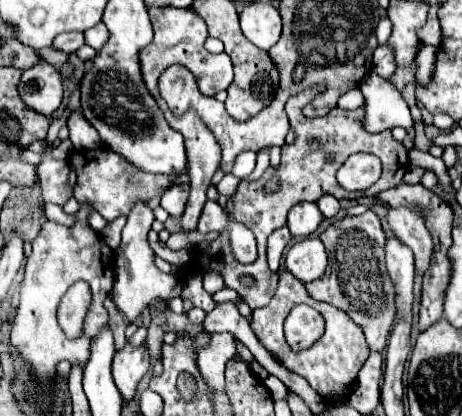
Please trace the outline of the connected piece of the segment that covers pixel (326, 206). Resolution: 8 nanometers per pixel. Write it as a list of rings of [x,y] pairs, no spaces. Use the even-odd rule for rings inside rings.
[[[324,195],[318,199],[318,209],[322,211],[324,217],[336,217],[336,213],[340,211],[340,203],[336,197],[330,197],[330,195]]]

